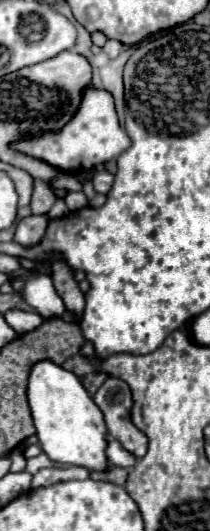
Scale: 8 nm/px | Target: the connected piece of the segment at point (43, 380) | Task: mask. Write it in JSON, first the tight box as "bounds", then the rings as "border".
{"bounds":[28,360,108,472],"border":[[[48,360],[38,362],[30,372],[28,402],[34,416],[40,446],[50,460],[58,464],[82,466],[86,470],[96,472],[108,470],[108,458],[106,458],[108,438],[104,418],[100,414],[100,408],[92,402],[90,394],[72,372]]]}

